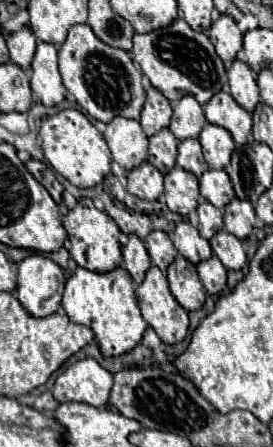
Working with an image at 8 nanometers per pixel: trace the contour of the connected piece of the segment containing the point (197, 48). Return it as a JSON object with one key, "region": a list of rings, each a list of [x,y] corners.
{"region":[[[177,18],[167,28],[159,28],[147,34],[135,34],[131,58],[141,66],[151,84],[161,90],[171,102],[183,98],[183,94],[191,94],[199,104],[205,104],[211,94],[223,90],[227,82],[225,66],[217,56],[209,36],[205,36],[203,32],[193,32],[183,18]]]}

